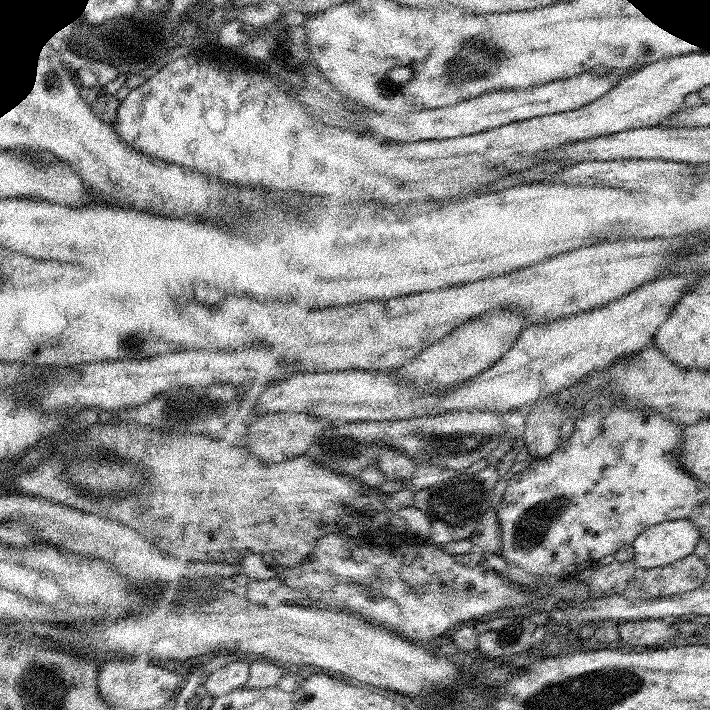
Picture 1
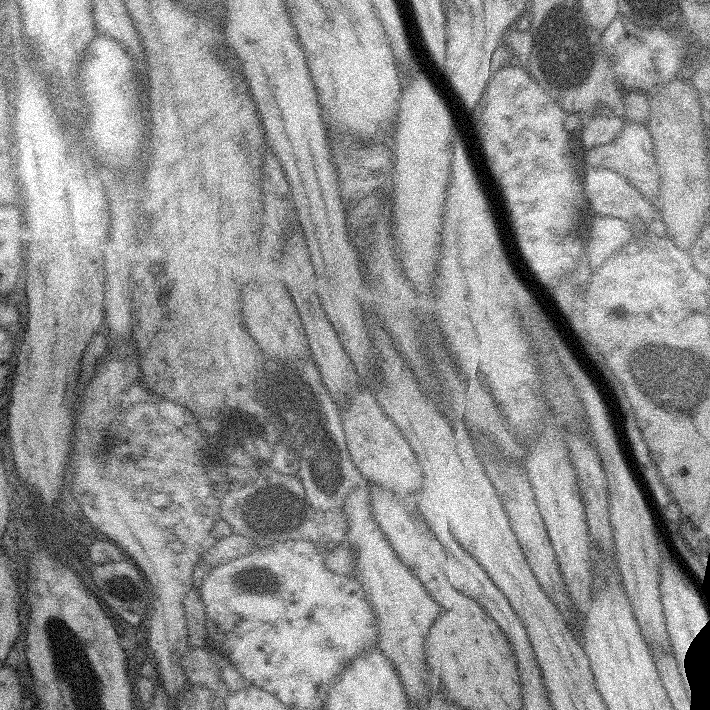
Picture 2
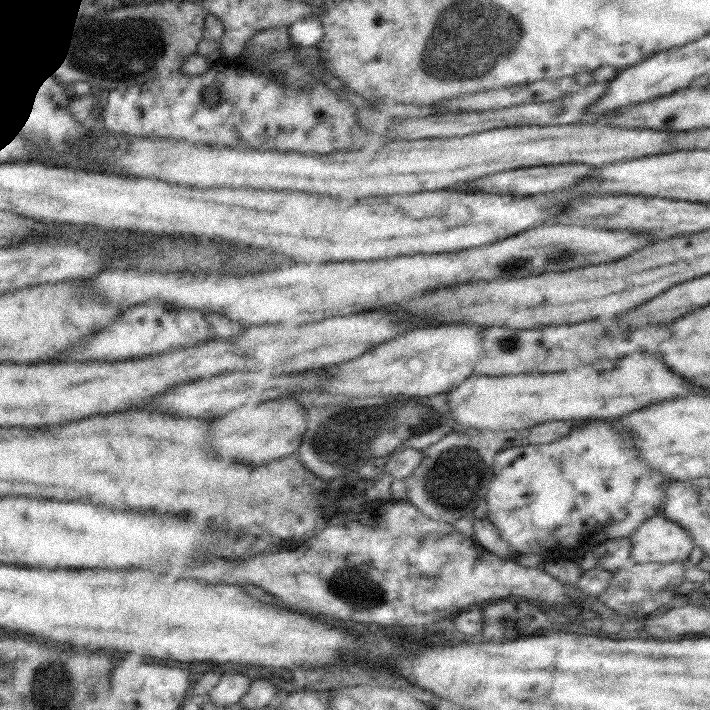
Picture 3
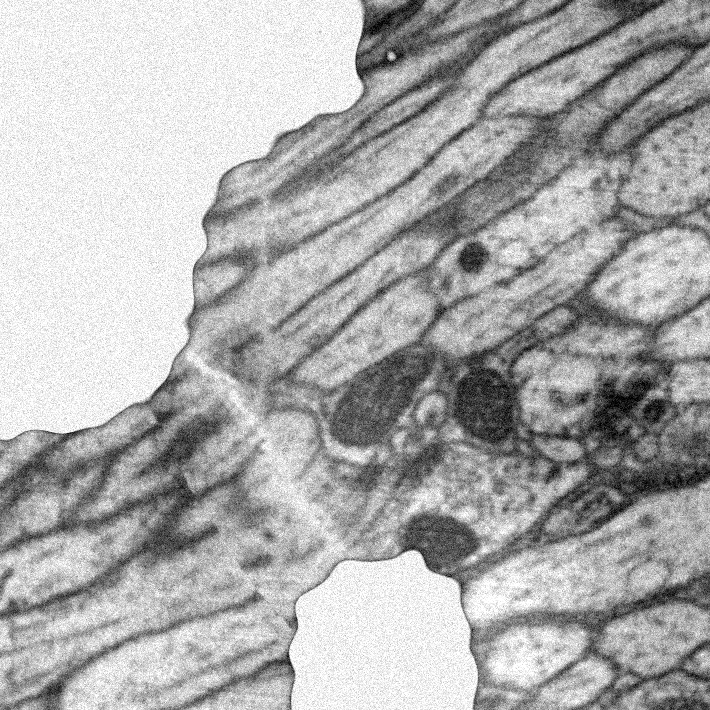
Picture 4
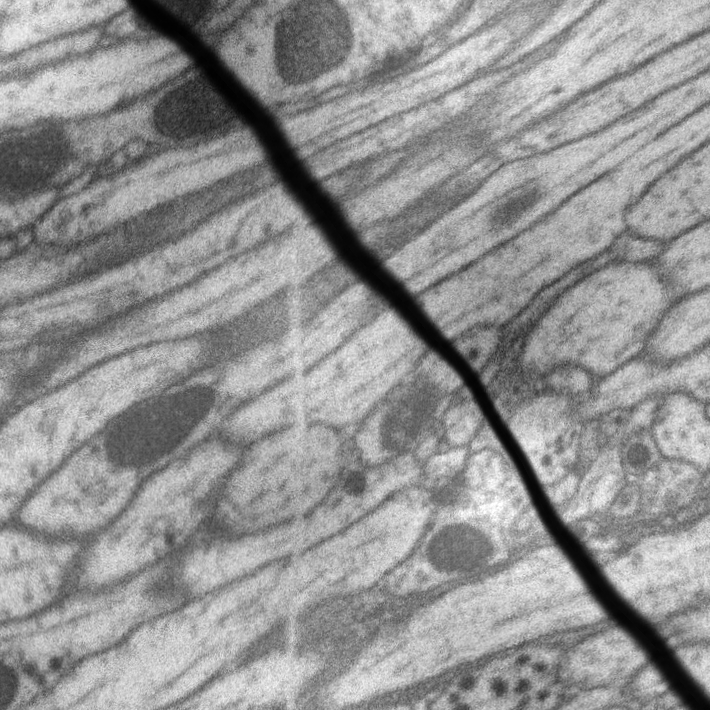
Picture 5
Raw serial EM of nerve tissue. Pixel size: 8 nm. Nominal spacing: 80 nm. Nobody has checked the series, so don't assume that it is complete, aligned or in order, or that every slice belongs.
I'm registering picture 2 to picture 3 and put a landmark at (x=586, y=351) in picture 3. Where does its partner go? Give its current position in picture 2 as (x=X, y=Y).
(x=420, y=564)

